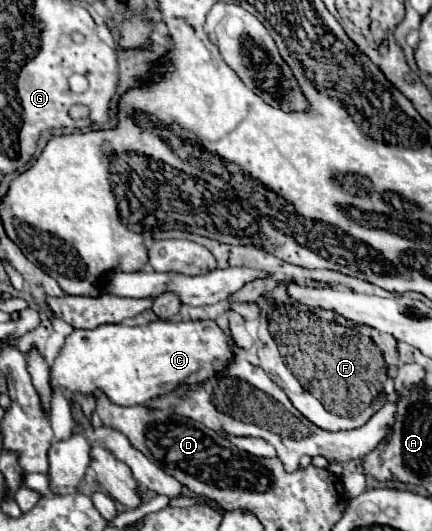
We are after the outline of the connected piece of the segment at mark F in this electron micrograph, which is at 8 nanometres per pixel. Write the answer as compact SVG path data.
M285 285L276 286L271 292L271 299L279 305L275 305L275 309L269 315L264 311L260 312L258 337L252 350L248 351L248 361L261 367L287 393L295 409L317 427L327 431L343 431L343 429L357 429L363 423L367 423L367 419L385 405L385 399L379 397L379 393L383 393L383 377L387 375L387 369L391 379L397 373L397 363L395 363L397 341L391 335L381 333L381 343L383 343L381 347L385 353L383 355L379 345L369 337L369 333L365 333L365 327L361 325L354 327L355 322L338 314L336 315L338 323L325 321L315 313L309 313L305 305L299 305L300 303L292 298L290 298L292 305L289 305Z

